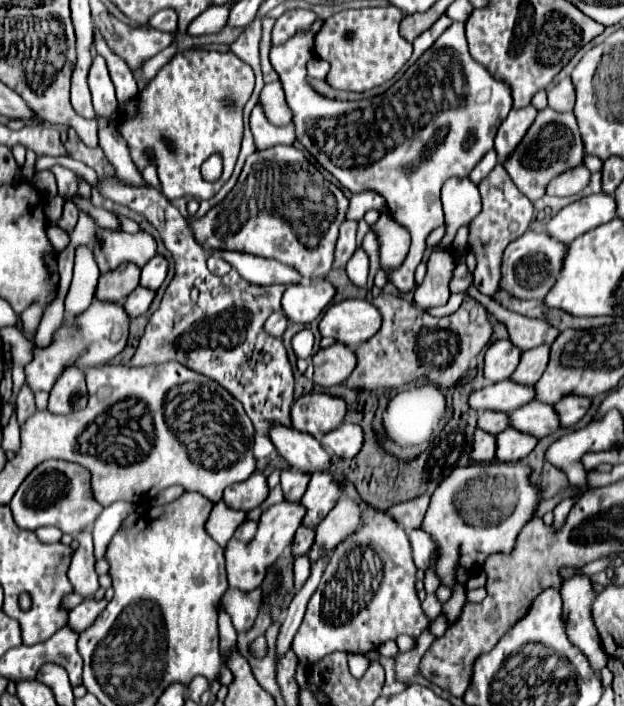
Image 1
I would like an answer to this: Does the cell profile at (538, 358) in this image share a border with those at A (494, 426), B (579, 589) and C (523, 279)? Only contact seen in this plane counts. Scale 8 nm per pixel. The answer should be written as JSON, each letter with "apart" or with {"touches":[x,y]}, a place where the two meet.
{"A":"apart","B":"apart","C":"apart"}

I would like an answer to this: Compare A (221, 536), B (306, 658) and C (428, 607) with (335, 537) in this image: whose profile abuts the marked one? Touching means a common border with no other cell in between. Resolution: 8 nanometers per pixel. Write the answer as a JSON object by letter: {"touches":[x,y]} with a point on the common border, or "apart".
{"A":"apart","B":{"touches":[354,528]},"C":"apart"}

